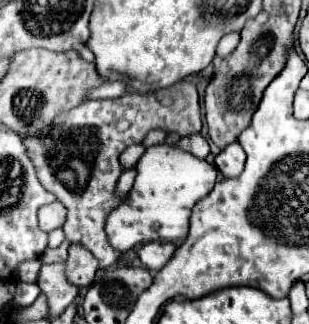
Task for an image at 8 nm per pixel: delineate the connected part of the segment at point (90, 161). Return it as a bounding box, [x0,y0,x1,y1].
[24,82,202,268]

